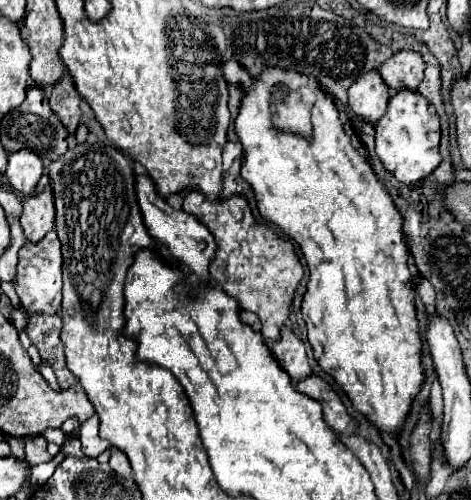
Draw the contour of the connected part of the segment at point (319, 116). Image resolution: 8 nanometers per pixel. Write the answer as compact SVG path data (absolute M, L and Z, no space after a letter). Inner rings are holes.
M279 67L265 69L253 79L251 87L245 89L239 115L235 119L235 133L243 145L241 177L251 185L261 217L269 225L277 225L289 239L293 239L307 261L309 283L301 311L319 367L347 393L355 411L367 415L379 431L401 431L405 415L413 397L419 393L425 375L421 369L421 337L413 305L415 291L413 283L409 283L413 277L407 269L407 243L401 231L403 219L397 207L385 187L377 181L371 165L351 145L339 113L335 113L331 95L319 89L319 81L315 81L315 77ZM277 83L287 85L289 89L307 85L315 93L317 101L311 117L313 133L309 137L283 133L273 127L269 99L271 89Z

